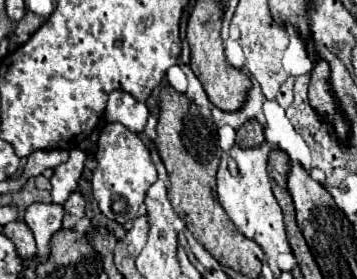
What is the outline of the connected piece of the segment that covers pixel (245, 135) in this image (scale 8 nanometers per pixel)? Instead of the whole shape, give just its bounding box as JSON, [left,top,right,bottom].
[237,120,265,148]

